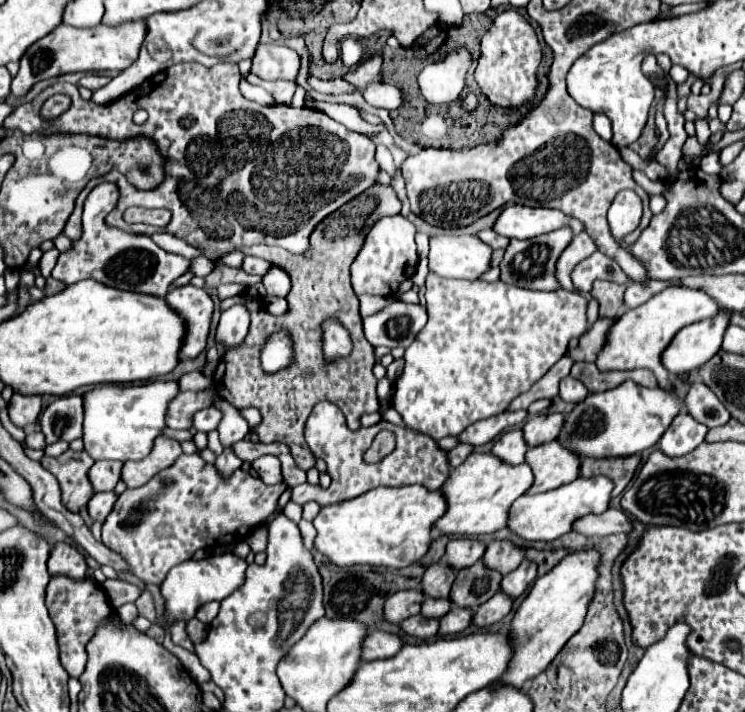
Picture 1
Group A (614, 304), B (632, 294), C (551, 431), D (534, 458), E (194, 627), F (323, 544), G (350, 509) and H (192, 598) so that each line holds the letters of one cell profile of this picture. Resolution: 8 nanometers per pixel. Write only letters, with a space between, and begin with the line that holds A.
A
B
C
D
E
F G
H

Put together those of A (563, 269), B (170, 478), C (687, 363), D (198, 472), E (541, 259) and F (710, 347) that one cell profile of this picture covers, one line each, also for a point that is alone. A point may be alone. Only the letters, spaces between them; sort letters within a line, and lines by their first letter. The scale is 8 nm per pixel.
A
B D
C F
E

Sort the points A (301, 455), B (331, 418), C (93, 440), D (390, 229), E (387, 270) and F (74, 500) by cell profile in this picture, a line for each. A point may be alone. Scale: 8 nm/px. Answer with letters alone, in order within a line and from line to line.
A
B
C
D E
F

